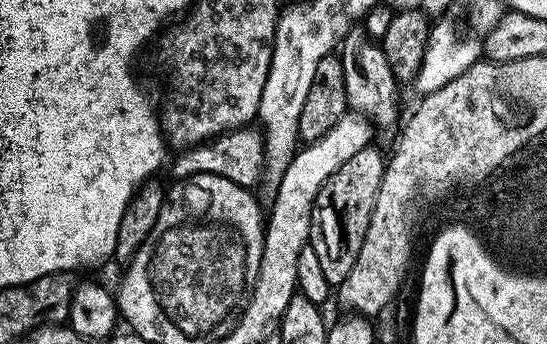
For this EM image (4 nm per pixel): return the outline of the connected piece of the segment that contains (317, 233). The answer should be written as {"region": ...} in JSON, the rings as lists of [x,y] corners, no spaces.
{"region":[[[363,147],[334,172],[322,185],[316,204],[312,206],[312,227],[308,231],[308,238],[311,247],[318,253],[322,273],[326,273],[326,281],[330,285],[343,283],[350,269],[354,269],[354,261],[358,261],[366,229],[370,225],[386,166],[385,156],[380,156],[374,147]]]}

